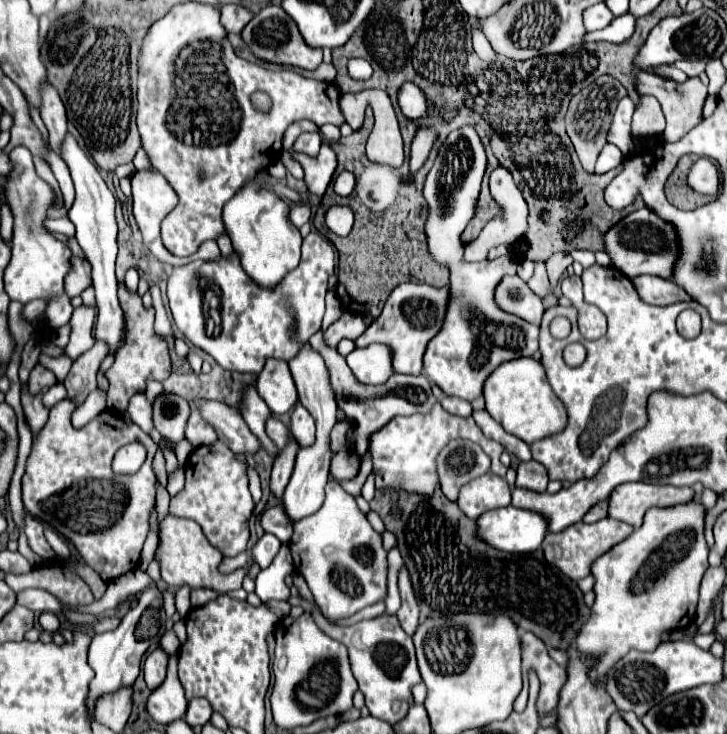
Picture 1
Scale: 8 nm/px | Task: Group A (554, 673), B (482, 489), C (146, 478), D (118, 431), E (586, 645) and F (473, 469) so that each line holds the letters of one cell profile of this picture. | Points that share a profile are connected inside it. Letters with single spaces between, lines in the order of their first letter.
A
B
C D
E
F

